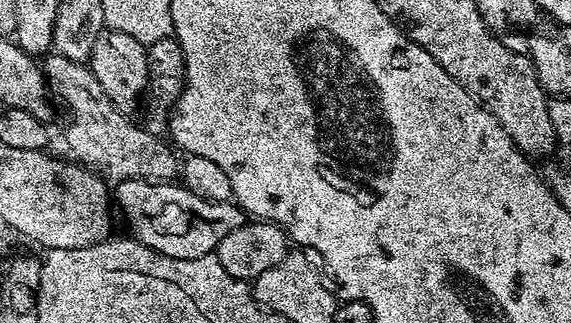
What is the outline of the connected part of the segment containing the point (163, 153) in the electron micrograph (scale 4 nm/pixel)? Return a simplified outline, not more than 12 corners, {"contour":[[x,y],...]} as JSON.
{"contour":[[47,55],[77,163],[118,182],[170,182],[165,139],[112,106],[86,64]]}

